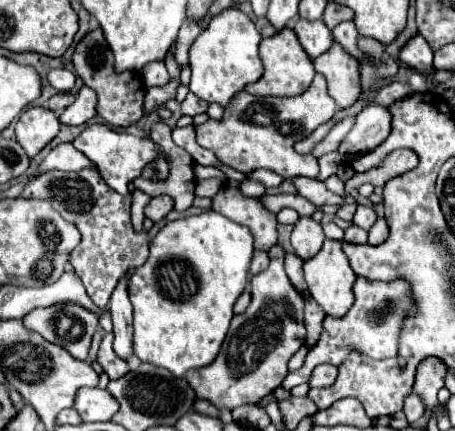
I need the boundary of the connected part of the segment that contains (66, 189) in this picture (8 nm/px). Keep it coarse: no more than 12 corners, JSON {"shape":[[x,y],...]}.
{"shape":[[96,169],[46,171],[44,199],[82,233],[70,263],[104,309],[120,277],[148,257],[130,199]]}

